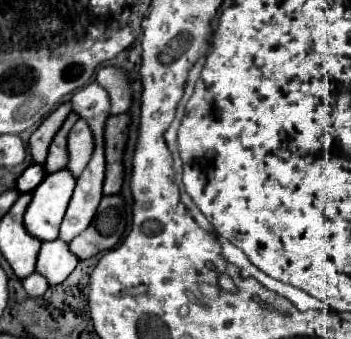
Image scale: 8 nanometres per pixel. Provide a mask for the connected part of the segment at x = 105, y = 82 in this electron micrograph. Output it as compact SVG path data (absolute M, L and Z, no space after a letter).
M104 67L96 75L96 83L108 89L110 95L110 115L120 115L130 109L132 103L132 89L128 77L118 67Z

